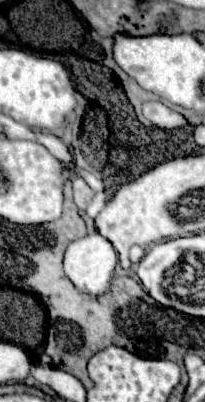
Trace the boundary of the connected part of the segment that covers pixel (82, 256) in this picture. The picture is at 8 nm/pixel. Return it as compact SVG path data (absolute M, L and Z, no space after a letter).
M90 233L68 245L64 271L70 281L84 293L100 295L110 287L118 263L118 253L100 233Z

